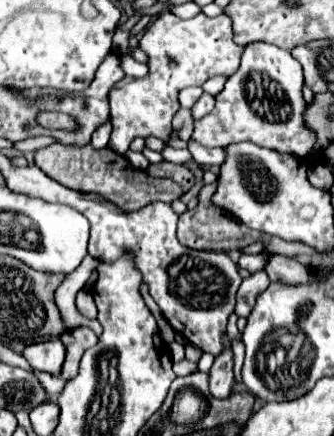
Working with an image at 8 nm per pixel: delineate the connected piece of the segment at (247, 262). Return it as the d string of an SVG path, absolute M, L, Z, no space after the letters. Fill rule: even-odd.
M262 251L262 253L256 253L256 255L240 255L238 265L244 267L246 271L254 273L254 271L262 271L266 267L266 261L268 261L268 253Z

